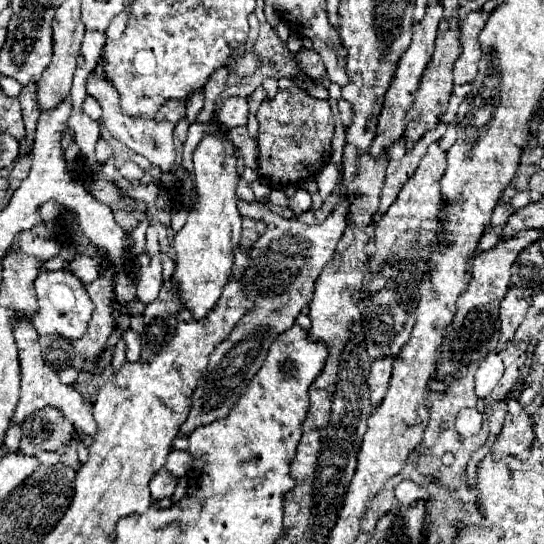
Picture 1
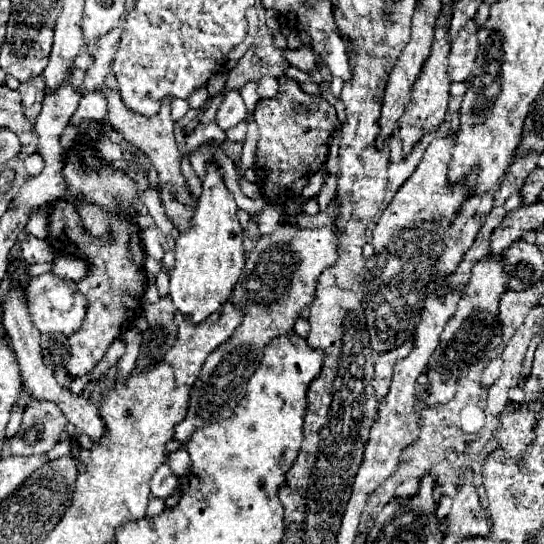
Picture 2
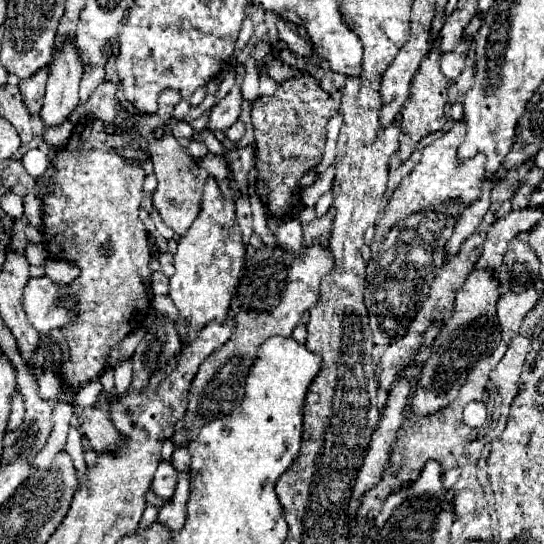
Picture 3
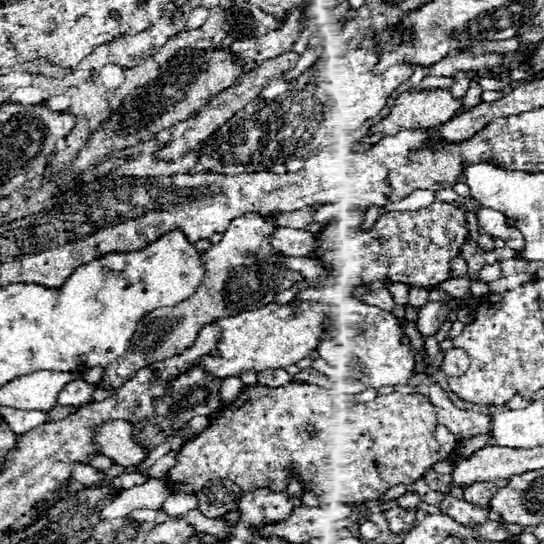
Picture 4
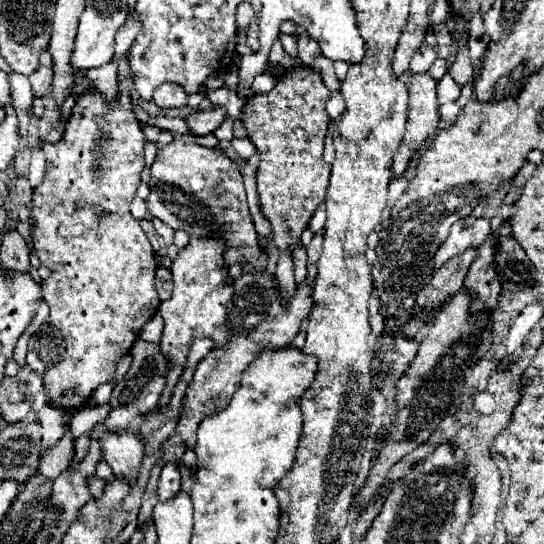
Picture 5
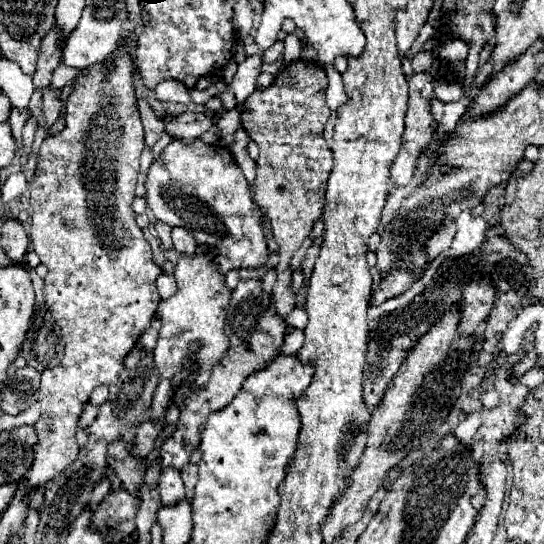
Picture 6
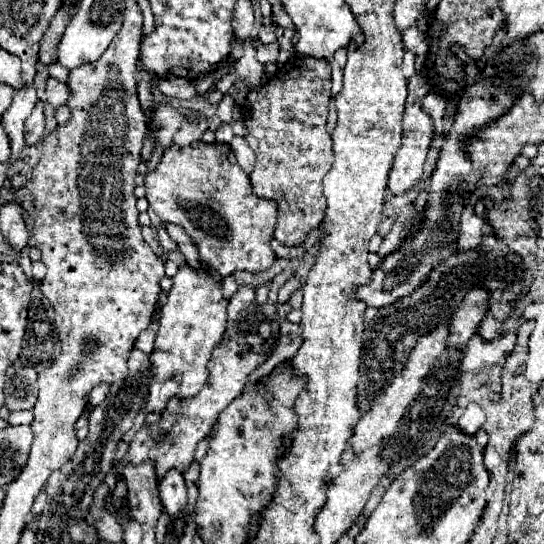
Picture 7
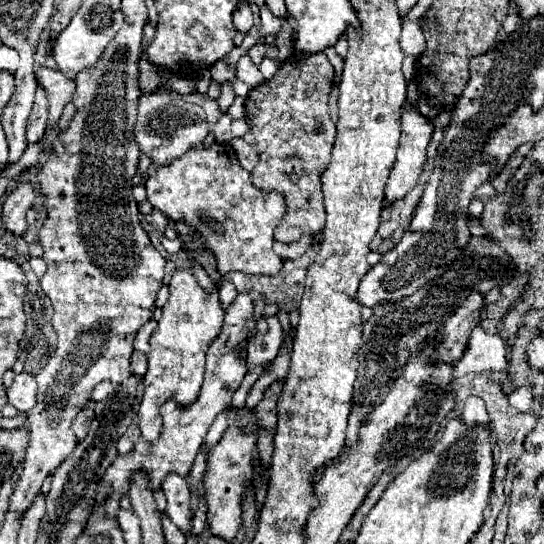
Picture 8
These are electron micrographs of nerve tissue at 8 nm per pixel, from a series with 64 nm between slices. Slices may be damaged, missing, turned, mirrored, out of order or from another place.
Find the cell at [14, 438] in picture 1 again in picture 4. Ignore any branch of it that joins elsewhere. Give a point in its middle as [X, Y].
[175, 532]

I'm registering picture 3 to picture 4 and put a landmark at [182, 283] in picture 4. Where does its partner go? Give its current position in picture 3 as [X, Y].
[265, 362]

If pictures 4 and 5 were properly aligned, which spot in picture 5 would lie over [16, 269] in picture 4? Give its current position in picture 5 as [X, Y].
[296, 526]

